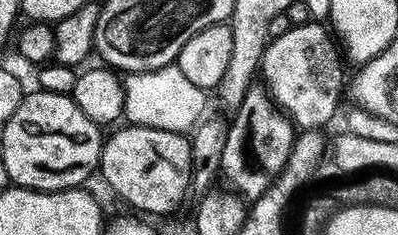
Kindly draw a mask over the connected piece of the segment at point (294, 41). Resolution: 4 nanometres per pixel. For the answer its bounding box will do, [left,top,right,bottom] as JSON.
[259,19,347,130]

